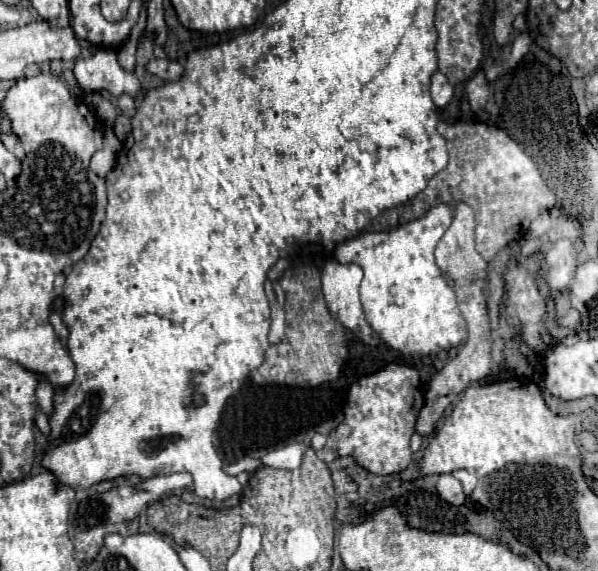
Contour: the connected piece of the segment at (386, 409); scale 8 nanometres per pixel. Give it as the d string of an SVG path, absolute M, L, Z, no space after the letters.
M389 364L387 368L361 378L349 388L345 420L329 434L321 454L329 464L341 456L353 456L371 474L395 474L409 466L413 454L409 438L415 432L417 414L423 408L419 374L415 368Z

